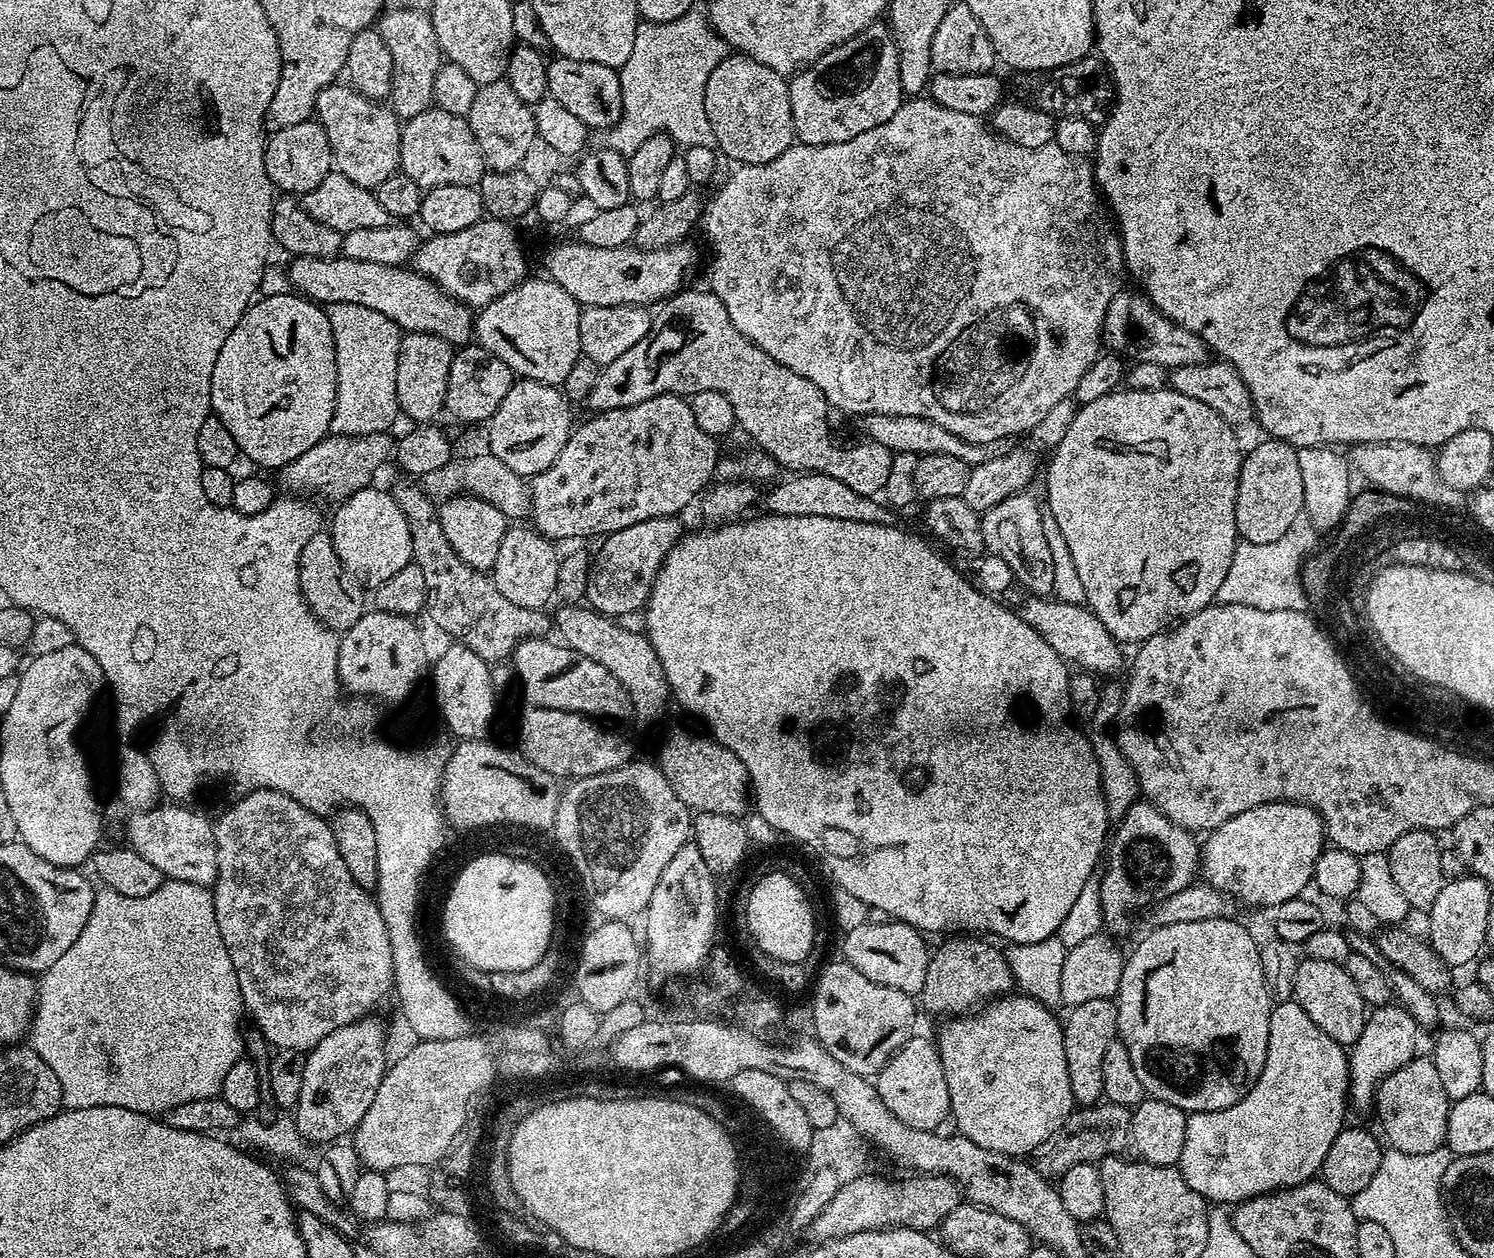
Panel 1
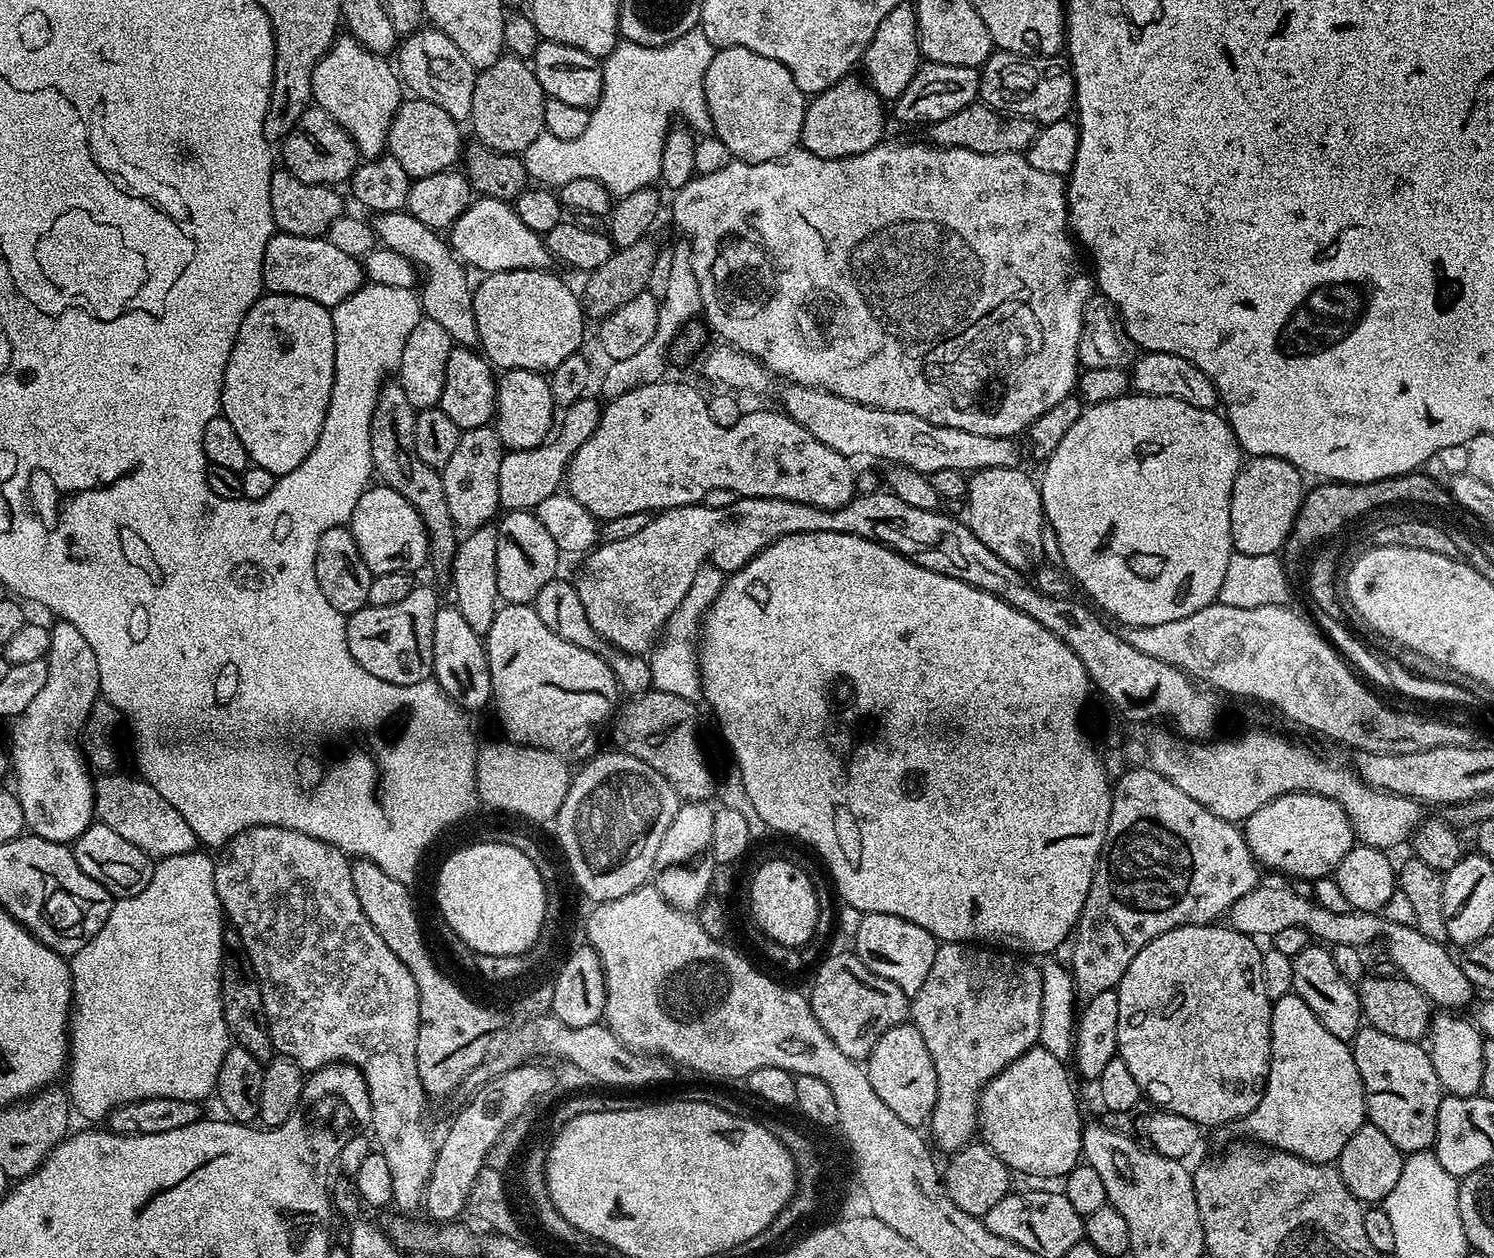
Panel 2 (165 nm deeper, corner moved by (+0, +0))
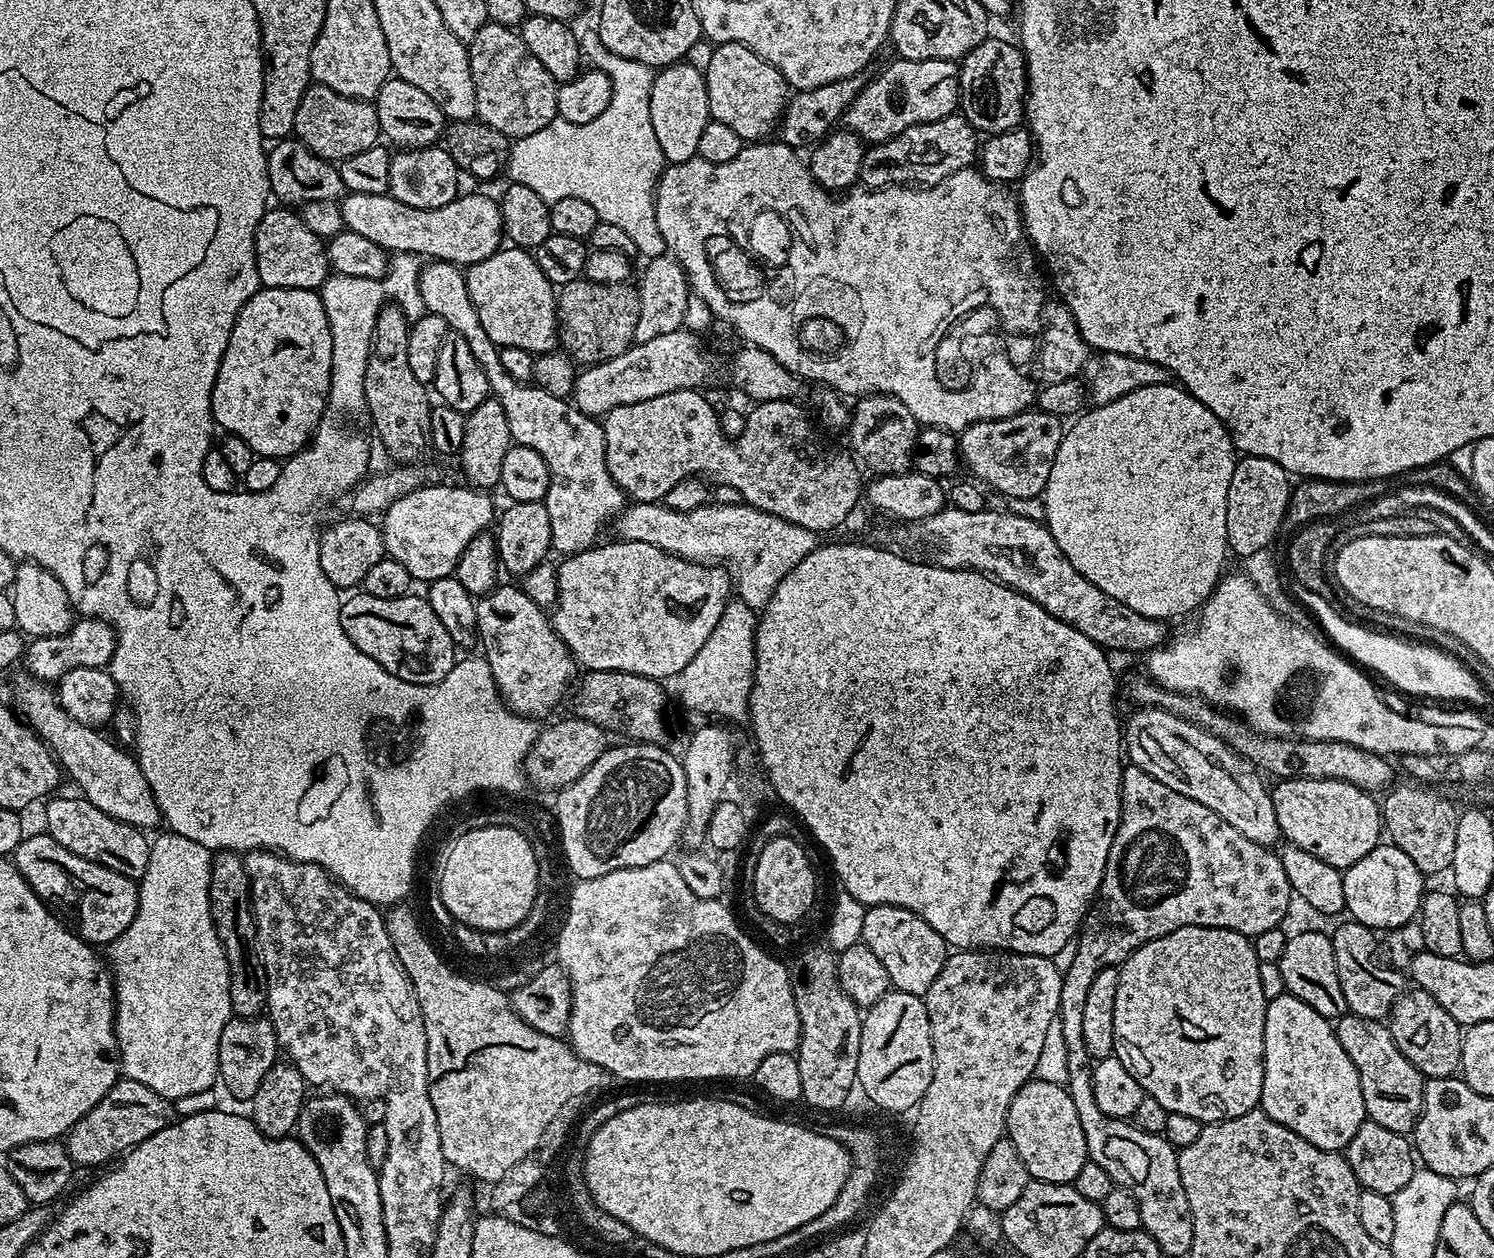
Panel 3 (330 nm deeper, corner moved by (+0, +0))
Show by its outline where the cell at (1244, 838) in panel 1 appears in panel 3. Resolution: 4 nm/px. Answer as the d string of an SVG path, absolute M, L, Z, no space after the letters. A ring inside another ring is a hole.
M1281 779L1275 789L1271 789L1274 810L1277 811L1278 826L1281 837L1287 843L1298 846L1314 858L1322 858L1330 866L1346 869L1354 866L1358 858L1366 858L1370 850L1374 850L1382 840L1382 808L1377 797L1364 792L1358 786L1350 786L1350 782L1341 780L1289 780Z

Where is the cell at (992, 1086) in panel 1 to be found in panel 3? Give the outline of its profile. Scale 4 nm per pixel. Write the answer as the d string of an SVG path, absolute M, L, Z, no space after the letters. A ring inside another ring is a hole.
M1033 1078L1022 1085L1008 1107L1006 1139L1014 1142L1014 1150L1018 1150L1018 1158L1022 1158L1033 1180L1072 1184L1078 1178L1078 1170L1082 1170L1088 1161L1086 1134L1082 1134L1082 1122L1078 1122L1074 1098L1070 1098L1063 1084Z

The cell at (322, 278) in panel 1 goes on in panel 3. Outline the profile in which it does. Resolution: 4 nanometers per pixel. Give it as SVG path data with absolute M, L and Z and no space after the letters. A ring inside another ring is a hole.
M288 206L269 207L258 222L256 265L258 278L265 288L320 290L330 275L325 241L314 230L306 230L300 215Z

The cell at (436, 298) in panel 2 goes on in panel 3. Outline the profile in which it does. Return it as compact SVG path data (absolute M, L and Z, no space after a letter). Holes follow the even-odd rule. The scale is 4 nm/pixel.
M446 260L425 263L420 270L424 311L438 314L438 318L443 318L446 326L470 346L474 358L478 358L478 366L482 366L482 374L486 374L491 399L506 410L513 441L542 454L548 467L548 492L543 501L550 514L553 549L564 556L585 552L601 539L604 523L619 516L626 507L626 493L610 478L606 466L603 423L580 412L568 400L554 398L554 394L546 394L546 390L531 382L521 382L506 374L500 348L482 327L478 310L474 310L474 302L470 302L464 277L465 273L457 265Z

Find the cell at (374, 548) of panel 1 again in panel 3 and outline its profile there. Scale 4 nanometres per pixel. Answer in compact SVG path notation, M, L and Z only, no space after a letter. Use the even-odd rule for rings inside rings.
M444 484L428 487L418 487L398 498L382 513L384 524L379 525L385 553L391 559L402 562L416 582L431 582L453 575L471 540L480 533L487 533L494 524L492 500L488 497L491 495L487 491L471 486L447 488Z

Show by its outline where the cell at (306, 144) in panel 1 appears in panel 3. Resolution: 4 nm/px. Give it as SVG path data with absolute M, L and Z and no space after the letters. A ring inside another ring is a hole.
M313 83L306 94L302 94L292 130L295 139L306 145L315 156L333 162L350 158L350 154L362 154L362 150L370 150L370 146L374 146L382 136L373 101L355 100L318 83Z

